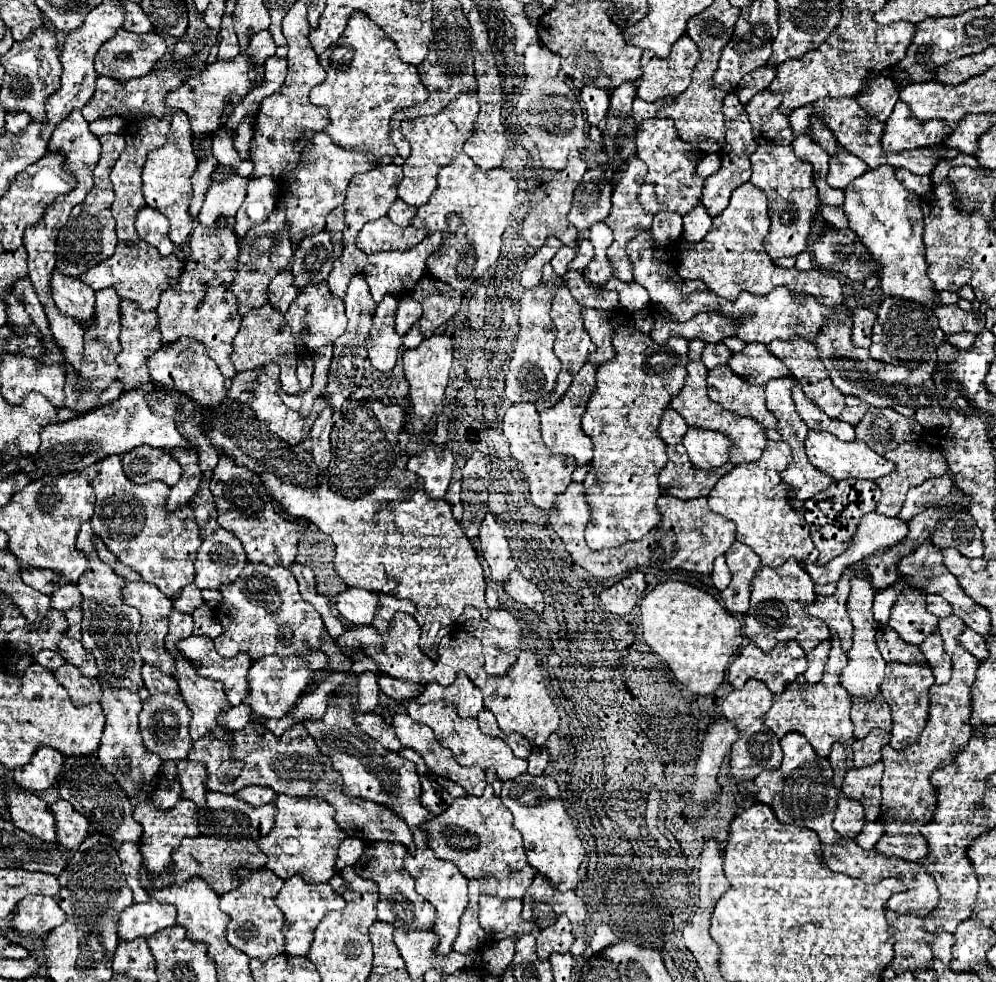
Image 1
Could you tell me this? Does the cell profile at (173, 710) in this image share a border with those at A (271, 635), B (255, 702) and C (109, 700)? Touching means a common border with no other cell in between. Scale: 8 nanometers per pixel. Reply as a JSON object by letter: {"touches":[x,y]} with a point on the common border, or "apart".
{"A":"apart","B":"apart","C":{"touches":[141,736]}}

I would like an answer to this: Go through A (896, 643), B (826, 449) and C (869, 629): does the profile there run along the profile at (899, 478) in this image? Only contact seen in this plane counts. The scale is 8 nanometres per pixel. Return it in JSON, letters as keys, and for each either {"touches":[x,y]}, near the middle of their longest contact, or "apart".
{"A":"apart","B":{"touches":[891,471]},"C":"apart"}

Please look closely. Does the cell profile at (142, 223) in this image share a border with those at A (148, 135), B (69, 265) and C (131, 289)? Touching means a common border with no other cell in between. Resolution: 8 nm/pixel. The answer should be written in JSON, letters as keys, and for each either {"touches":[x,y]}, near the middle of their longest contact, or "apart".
{"A":{"touches":[134,222]},"B":"apart","C":{"touches":[155,248]}}

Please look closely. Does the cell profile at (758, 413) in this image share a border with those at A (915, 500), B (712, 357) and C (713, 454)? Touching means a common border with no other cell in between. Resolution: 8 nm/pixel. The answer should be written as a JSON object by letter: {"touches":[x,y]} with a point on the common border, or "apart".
{"A":"apart","B":{"touches":[717,365]},"C":"apart"}

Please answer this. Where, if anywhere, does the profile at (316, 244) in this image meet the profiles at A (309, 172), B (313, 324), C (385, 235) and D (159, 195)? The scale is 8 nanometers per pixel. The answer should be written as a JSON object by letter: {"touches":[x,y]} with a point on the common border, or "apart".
{"A":{"touches":[309,235]},"B":{"touches":[311,284]},"C":"apart","D":"apart"}

